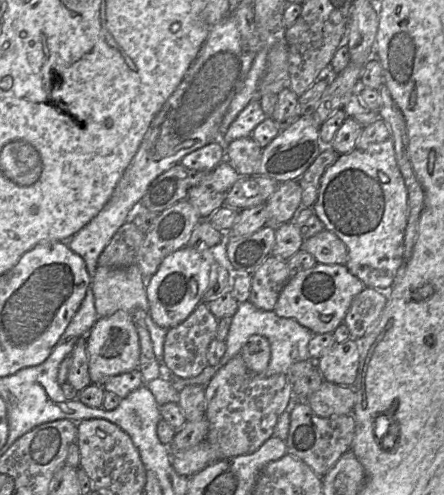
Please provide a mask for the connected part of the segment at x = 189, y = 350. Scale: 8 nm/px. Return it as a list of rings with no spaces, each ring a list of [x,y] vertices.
[[[201,302],[185,321],[168,330],[164,342],[163,366],[173,377],[193,378],[209,365],[207,353],[211,342],[216,339],[218,322],[208,305]]]

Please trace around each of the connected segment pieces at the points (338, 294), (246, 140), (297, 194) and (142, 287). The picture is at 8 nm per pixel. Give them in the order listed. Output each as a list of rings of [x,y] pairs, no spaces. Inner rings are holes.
[[[319,264],[290,278],[280,293],[274,312],[296,320],[312,334],[333,333],[344,321],[354,299],[363,289],[363,282],[344,264]]]
[[[251,136],[233,140],[227,145],[228,163],[239,175],[257,175],[262,149]]]
[[[297,180],[279,183],[277,190],[266,201],[269,212],[267,225],[273,229],[278,226],[293,222],[301,205],[302,188]]]
[[[138,264],[124,268],[98,266],[92,277],[98,317],[108,317],[117,311],[149,311],[147,281]]]

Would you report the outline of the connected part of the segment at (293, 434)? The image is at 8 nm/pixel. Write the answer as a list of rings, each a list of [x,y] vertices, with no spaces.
[[[294,402],[289,411],[290,427],[285,440],[287,453],[301,459],[322,478],[351,448],[355,435],[355,419],[352,414],[319,417],[306,402]]]

